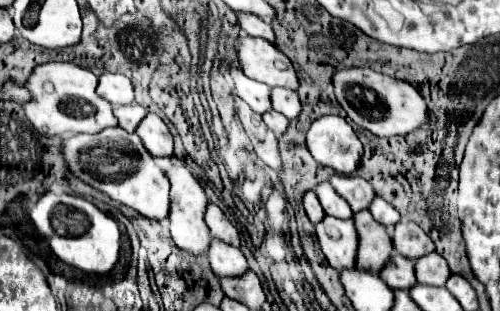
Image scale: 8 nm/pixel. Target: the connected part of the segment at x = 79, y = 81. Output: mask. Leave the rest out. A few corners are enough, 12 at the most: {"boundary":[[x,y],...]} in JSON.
{"boundary":[[73,62],[41,64],[27,80],[33,128],[69,138],[117,126]]}

